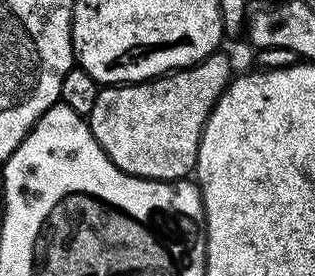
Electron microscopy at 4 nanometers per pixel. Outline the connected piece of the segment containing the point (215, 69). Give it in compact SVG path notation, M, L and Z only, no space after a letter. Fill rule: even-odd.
M213 54L191 67L160 75L157 79L148 79L145 83L100 86L97 101L89 116L91 132L104 153L111 158L113 165L117 165L117 169L121 169L126 175L160 179L166 183L186 179L194 172L201 133L207 124L209 113L233 78L231 59L223 54Z

